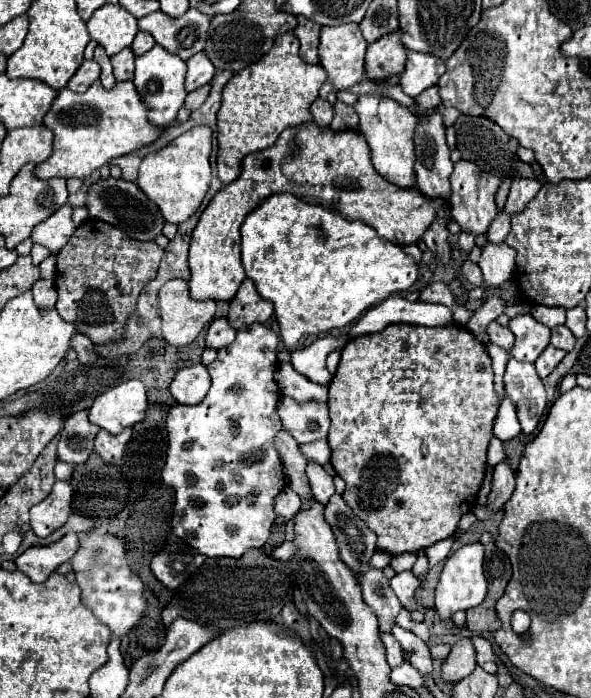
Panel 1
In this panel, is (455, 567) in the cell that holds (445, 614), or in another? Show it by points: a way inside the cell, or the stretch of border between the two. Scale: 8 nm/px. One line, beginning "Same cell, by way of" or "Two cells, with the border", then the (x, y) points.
Same cell, by way of (448, 585)

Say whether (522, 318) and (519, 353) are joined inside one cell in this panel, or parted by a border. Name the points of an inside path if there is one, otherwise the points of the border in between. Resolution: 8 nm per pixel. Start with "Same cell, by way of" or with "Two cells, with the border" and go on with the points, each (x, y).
Same cell, by way of (531, 330), (522, 349)

